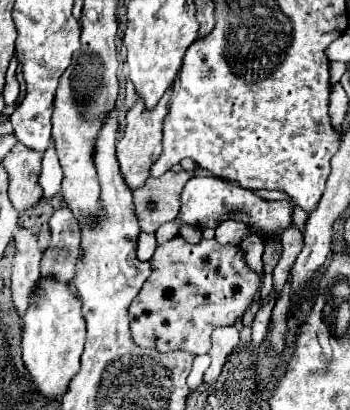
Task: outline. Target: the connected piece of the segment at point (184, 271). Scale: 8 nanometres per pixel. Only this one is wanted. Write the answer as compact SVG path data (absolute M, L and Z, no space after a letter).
M175 237L157 247L151 257L153 273L145 281L139 295L129 307L131 335L139 347L149 347L157 351L183 349L193 355L203 355L211 349L211 333L217 325L233 325L241 317L247 305L253 301L255 291L261 287L261 277L251 271L243 259L243 251L233 245L219 245L215 239L203 239L199 245L187 243L183 237Z

